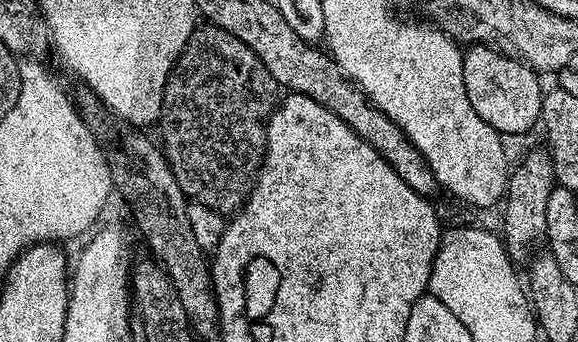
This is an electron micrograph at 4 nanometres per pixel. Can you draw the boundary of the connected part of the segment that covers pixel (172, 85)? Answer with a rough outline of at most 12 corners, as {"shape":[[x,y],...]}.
{"shape":[[195,25],[162,93],[160,149],[187,199],[242,209],[278,81]]}

